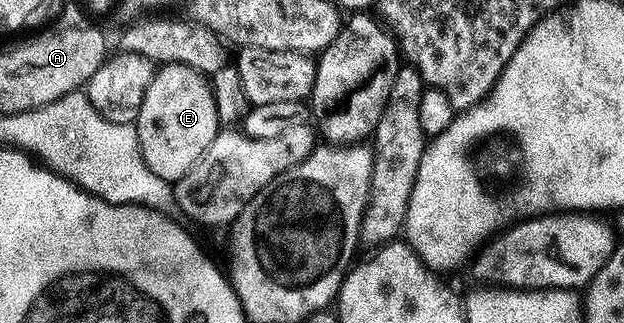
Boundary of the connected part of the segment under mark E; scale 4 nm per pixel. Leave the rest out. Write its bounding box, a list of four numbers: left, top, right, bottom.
[135,64,219,183]

